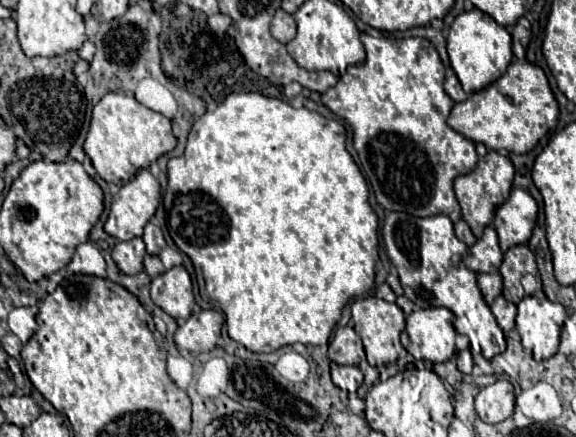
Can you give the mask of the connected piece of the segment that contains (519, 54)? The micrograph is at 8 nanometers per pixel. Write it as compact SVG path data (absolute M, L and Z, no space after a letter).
M523 17L517 21L515 29L513 29L513 55L519 61L525 61L525 53L527 53L527 43L529 43L529 27L531 23Z

